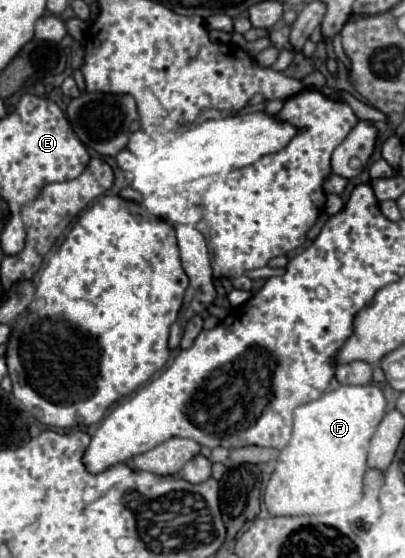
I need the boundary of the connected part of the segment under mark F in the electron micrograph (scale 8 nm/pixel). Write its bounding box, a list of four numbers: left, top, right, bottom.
[265,379,387,515]

